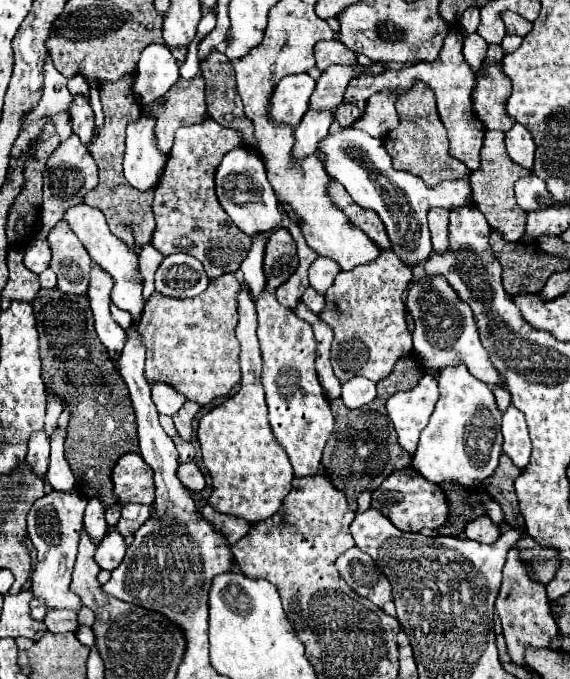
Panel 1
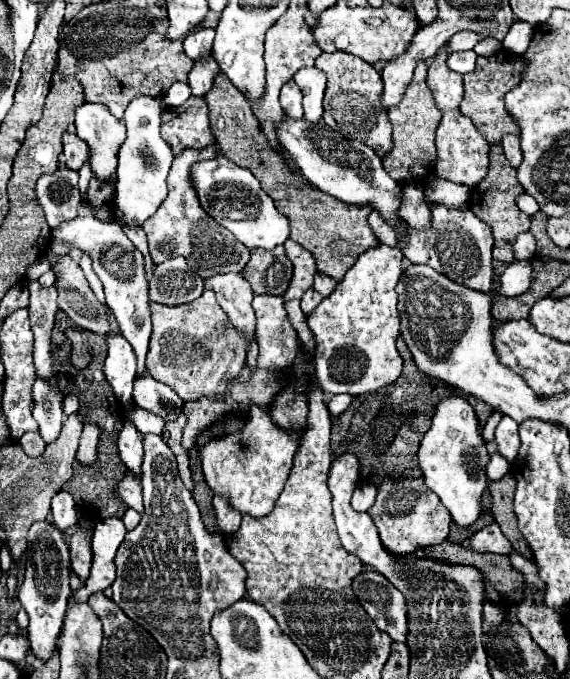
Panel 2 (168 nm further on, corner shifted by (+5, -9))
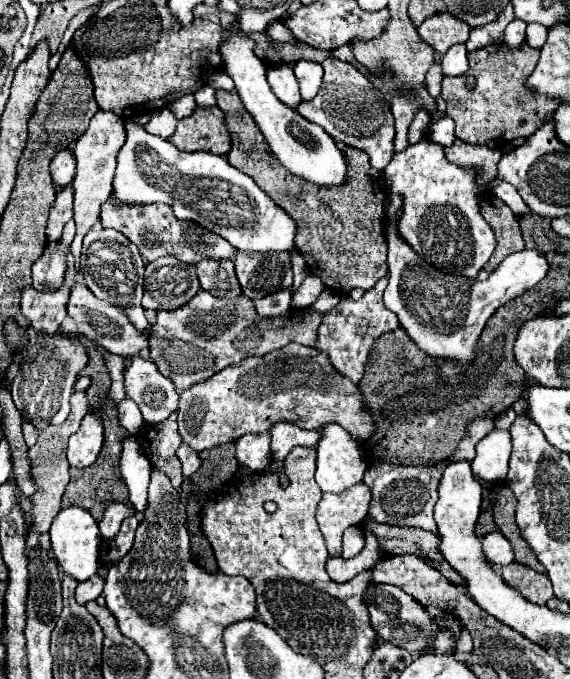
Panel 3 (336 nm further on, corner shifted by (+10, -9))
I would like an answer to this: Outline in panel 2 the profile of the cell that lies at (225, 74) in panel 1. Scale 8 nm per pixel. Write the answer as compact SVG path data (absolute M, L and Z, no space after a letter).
M220 73L214 79L214 87L206 93L206 103L210 107L210 125L220 151L236 165L252 171L262 189L274 199L278 211L290 219L290 239L314 255L316 269L320 273L332 277L334 281L342 281L346 271L364 251L380 245L368 225L368 215L372 213L370 205L348 205L330 195L322 195L322 191L306 183L302 175L296 175L286 165L284 155L268 143L258 125L258 119L254 119L252 105L226 79L226 75Z

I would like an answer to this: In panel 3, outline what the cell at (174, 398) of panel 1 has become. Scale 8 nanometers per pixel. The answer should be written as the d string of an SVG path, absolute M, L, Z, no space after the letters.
M133 359L125 373L125 393L133 399L149 425L163 423L179 405L179 393L149 359Z

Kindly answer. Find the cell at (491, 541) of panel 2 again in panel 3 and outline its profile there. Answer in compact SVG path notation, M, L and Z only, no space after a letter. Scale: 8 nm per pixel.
M499 531L487 533L481 539L481 545L483 545L485 557L489 559L489 563L493 563L493 565L509 565L509 563L513 563L513 547L503 537L503 533L499 533Z

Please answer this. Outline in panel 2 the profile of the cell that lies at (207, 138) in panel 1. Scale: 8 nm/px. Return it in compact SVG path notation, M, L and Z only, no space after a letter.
M216 145L206 147L206 151L186 149L180 155L176 155L170 175L168 175L170 193L166 195L166 199L162 201L158 211L140 225L144 229L144 233L148 235L150 257L156 265L170 257L182 255L186 259L186 263L198 275L202 275L202 279L208 279L210 275L218 275L218 273L230 273L230 271L238 273L246 267L246 263L250 259L250 249L246 245L242 245L232 233L228 233L218 223L214 223L214 219L210 219L206 215L206 211L202 211L196 191L192 191L190 165L196 163L198 159L208 159L214 155L216 155Z

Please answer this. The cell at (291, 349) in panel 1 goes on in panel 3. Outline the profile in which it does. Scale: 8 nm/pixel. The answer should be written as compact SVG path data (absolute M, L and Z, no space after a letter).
M285 289L285 291L273 293L273 295L263 297L263 299L253 299L253 305L255 305L257 315L261 315L261 319L277 319L277 317L289 313L291 291Z

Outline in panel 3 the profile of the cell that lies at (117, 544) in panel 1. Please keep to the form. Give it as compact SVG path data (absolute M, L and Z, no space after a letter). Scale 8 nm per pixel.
M93 575L85 583L79 583L75 591L77 603L85 605L87 601L95 601L103 593L103 587L105 587L105 579L101 575Z

